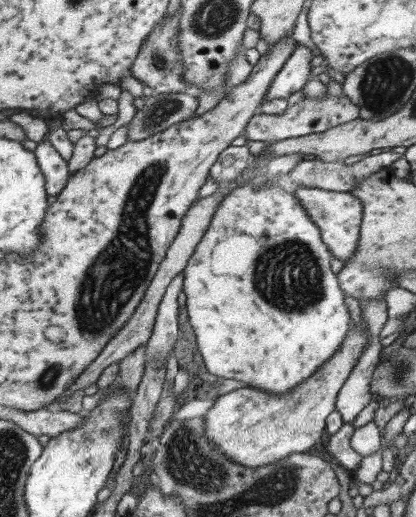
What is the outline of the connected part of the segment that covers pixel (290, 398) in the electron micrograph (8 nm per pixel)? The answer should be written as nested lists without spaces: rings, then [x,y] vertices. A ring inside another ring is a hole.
[[[363,318],[352,323],[343,345],[310,378],[298,383],[281,396],[244,386],[215,397],[213,407],[203,415],[206,436],[228,460],[255,469],[265,464],[275,464],[290,453],[309,452],[321,441],[326,428],[325,419],[336,409],[339,390],[349,377],[364,347],[368,344],[368,321]]]

